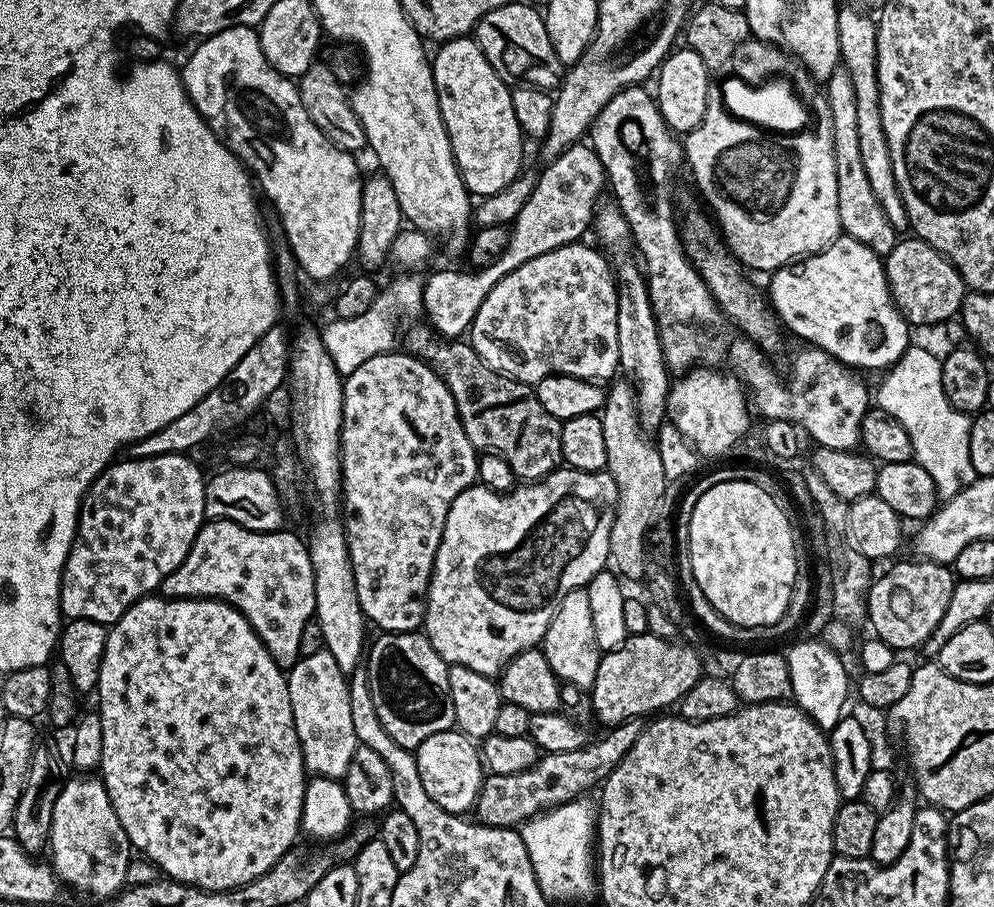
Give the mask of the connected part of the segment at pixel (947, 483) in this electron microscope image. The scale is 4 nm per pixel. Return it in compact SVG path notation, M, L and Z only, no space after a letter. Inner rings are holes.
M909 346L897 364L883 373L880 389L875 389L874 400L879 408L886 410L894 422L902 422L906 434L910 434L912 454L917 464L934 478L936 495L940 498L956 496L966 486L977 480L970 462L969 413L950 406L946 390L942 390L942 360L928 348Z

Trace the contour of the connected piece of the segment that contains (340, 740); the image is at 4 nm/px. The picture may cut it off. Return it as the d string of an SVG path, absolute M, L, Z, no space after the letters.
M327 650L318 654L301 656L293 668L287 669L286 675L290 694L290 710L294 714L294 726L302 749L305 773L311 774L313 777L321 776L327 780L340 780L346 774L358 747L354 734L354 718L350 718L349 679L345 672L338 670L338 662L334 662L334 654L330 654Z

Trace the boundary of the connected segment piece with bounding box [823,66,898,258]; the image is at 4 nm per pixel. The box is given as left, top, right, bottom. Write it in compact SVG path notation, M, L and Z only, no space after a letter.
M843 66L836 68L834 74L823 85L824 96L828 99L826 114L832 123L832 141L834 142L834 168L838 170L838 218L843 235L870 246L874 254L885 257L894 250L898 234L890 226L874 190L870 187L870 177L866 174L862 153L858 142L857 99L854 95L854 82Z

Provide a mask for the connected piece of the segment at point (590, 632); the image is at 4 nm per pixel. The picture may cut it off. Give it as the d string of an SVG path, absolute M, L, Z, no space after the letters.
M575 588L570 594L566 594L566 598L562 598L560 608L544 635L542 651L554 674L565 685L573 684L576 688L591 689L594 674L598 674L598 662L602 653L594 634L594 622L590 618L590 598L584 588Z

